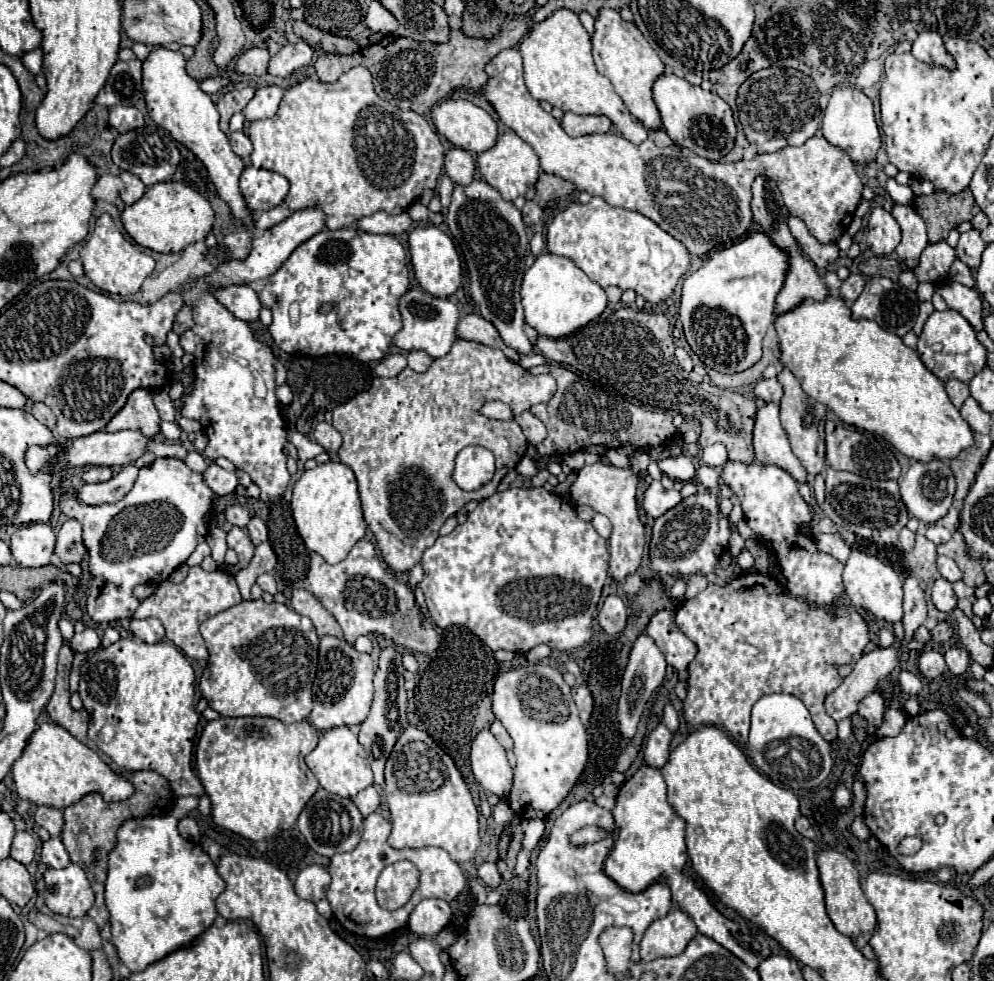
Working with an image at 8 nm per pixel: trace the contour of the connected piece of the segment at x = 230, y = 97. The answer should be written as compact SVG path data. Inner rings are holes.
M242 88L242 90L232 90L226 92L220 100L218 100L218 112L220 112L220 128L228 134L228 122L232 118L232 114L242 112L246 108L246 104L252 100L254 96L254 88Z

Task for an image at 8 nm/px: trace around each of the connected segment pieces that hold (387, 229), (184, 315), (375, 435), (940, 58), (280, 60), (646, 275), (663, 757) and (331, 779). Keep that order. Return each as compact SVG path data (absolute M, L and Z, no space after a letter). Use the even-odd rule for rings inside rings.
M380 210L372 216L364 216L358 220L358 228L362 232L372 232L372 234L402 234L408 232L410 226L412 226L412 218L406 212L398 216L390 216Z
M184 306L178 314L176 314L176 320L174 320L174 332L176 334L182 334L184 330L190 330L192 328L192 312L190 312L190 306Z
M458 338L452 344L450 352L434 360L426 372L418 374L410 368L404 368L394 378L374 378L370 390L360 392L356 398L334 408L332 424L342 434L342 446L338 450L340 462L352 468L352 472L356 474L364 508L364 520L376 536L376 546L384 562L394 572L410 572L420 562L422 552L436 542L438 530L444 524L444 520L456 514L460 508L464 508L470 500L480 502L484 498L490 498L496 492L496 486L500 484L502 476L508 470L512 470L526 454L528 442L514 418L508 422L492 420L482 416L478 410L486 402L502 400L512 408L512 414L518 416L530 406L550 400L554 392L556 380L550 374L532 376L520 364L508 360L502 350ZM468 444L484 446L492 450L496 456L496 476L476 492L464 492L456 488L456 482L452 480L454 458Z
M922 32L914 44L912 44L912 54L920 62L942 66L942 68L954 68L954 58L950 52L946 52L946 46L936 32Z
M302 40L296 44L286 44L284 48L280 48L278 54L272 56L270 66L268 66L268 74L290 76L294 70L308 66L312 62L312 56L314 56L314 50Z
M598 196L590 204L572 202L564 212L558 212L548 224L546 242L548 252L574 260L602 288L630 288L650 304L668 300L682 274L690 270L690 252L682 242L650 218L632 210L614 208Z
M658 724L656 730L652 730L646 740L644 748L646 764L662 768L670 758L670 742L672 742L672 732L664 724Z
M348 726L326 730L320 736L318 746L306 756L306 764L314 772L314 776L318 778L318 782L320 782L320 786L324 790L328 790L332 794L338 794L338 796L344 796L344 798L354 796L352 800L358 806L358 810L362 812L362 816L372 814L380 806L378 788L370 786L372 784L372 770L370 770L370 764L366 760L366 750L364 750L364 746L358 742L356 734Z

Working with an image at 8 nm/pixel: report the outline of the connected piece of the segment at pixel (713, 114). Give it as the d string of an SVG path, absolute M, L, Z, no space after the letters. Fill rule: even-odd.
M662 74L654 84L654 102L664 120L662 124L674 144L688 148L712 162L718 162L732 150L736 126L730 106L718 94L708 94L700 86L692 86L690 82L674 74Z

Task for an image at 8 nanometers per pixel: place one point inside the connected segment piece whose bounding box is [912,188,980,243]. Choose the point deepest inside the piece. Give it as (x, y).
(942, 212)

